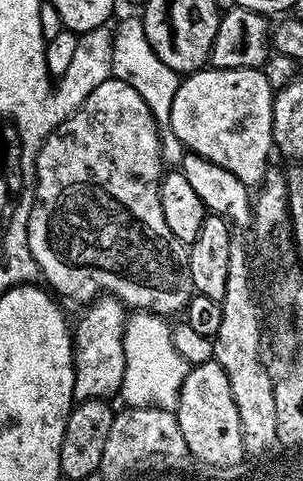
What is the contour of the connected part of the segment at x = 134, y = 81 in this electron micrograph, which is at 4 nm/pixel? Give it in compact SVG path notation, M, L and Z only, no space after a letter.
M139 16L124 18L113 32L113 71L112 75L119 81L126 82L148 104L153 113L159 132L170 130L172 99L175 98L180 80L179 74L160 62L159 57L152 51L144 33L142 20Z

